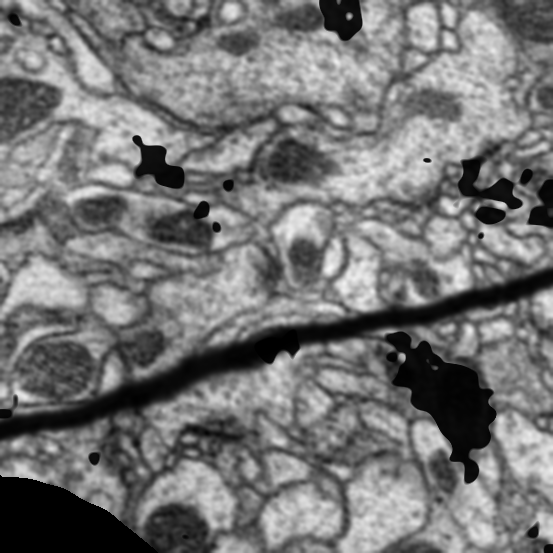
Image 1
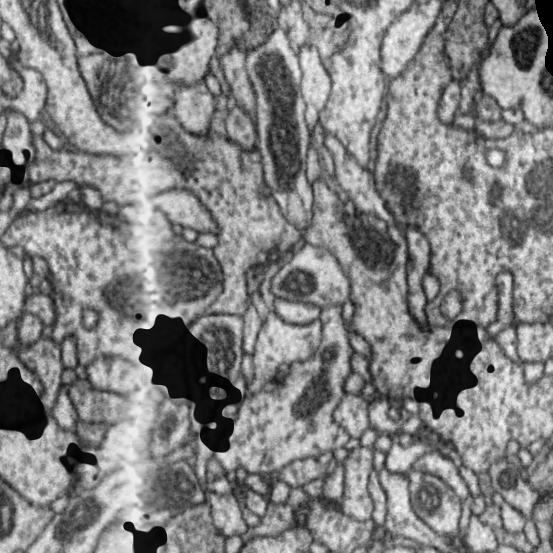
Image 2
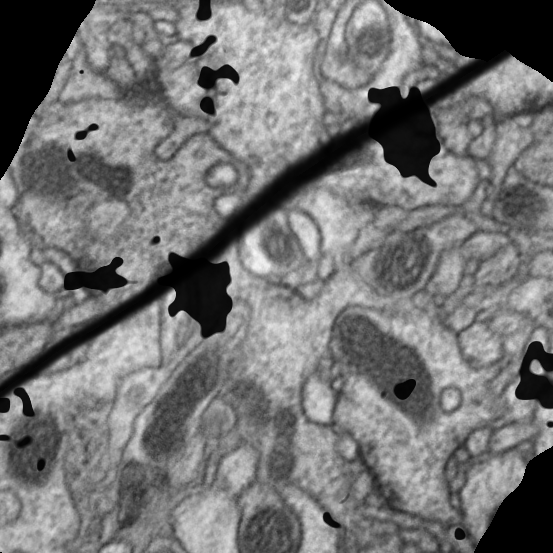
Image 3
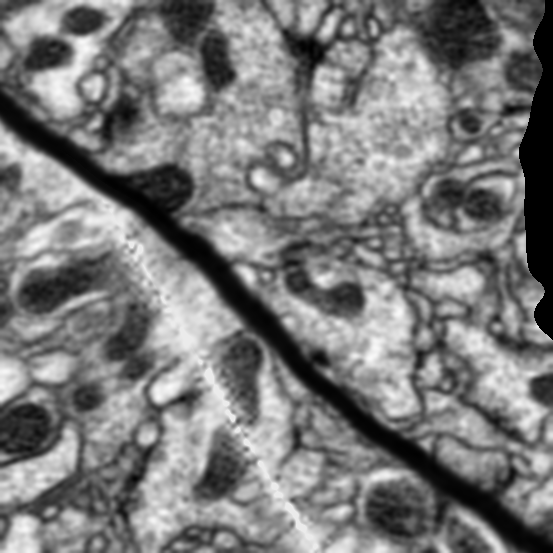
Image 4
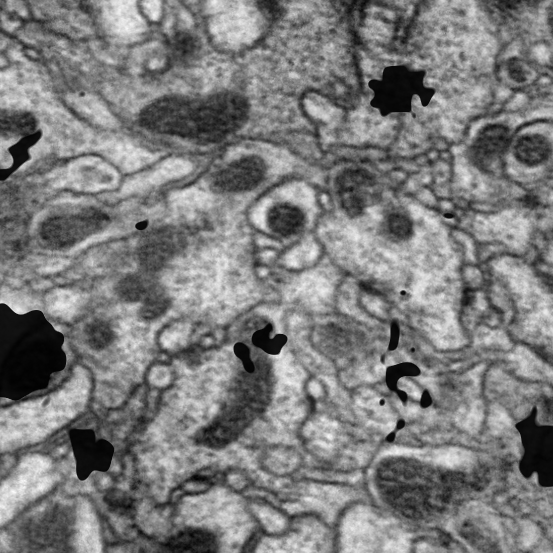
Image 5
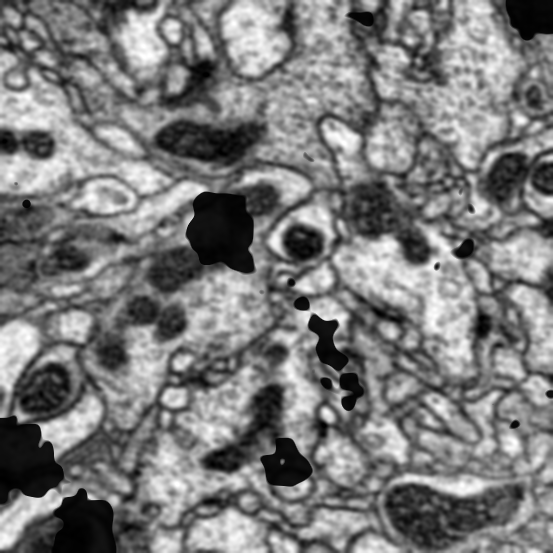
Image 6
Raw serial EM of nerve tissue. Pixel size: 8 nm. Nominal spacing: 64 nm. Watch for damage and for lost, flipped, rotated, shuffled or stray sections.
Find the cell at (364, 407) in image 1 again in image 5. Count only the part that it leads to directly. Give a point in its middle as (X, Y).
(421, 484)

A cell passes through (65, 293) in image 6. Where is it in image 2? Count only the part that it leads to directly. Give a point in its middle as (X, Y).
(233, 64)

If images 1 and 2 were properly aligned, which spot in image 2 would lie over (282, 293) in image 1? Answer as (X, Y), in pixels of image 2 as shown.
(257, 271)

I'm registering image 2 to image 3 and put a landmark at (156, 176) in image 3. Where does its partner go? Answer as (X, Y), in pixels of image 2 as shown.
(492, 257)

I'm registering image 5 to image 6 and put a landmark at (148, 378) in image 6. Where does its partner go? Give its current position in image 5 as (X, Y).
(135, 356)

